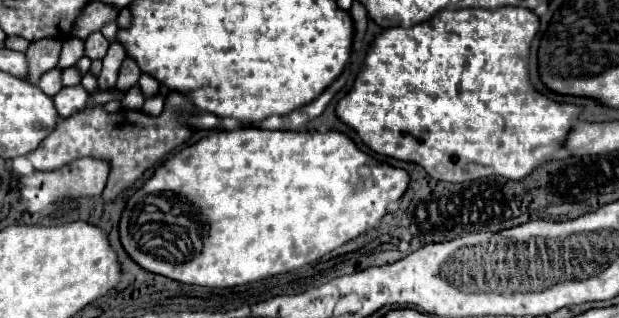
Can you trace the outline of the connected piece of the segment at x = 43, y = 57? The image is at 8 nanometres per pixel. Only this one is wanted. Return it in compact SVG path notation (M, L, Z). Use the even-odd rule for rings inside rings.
M45 38L41 42L29 44L25 52L25 56L29 56L29 74L25 76L25 80L37 84L39 76L57 66L59 54L61 54L61 42L57 38Z

